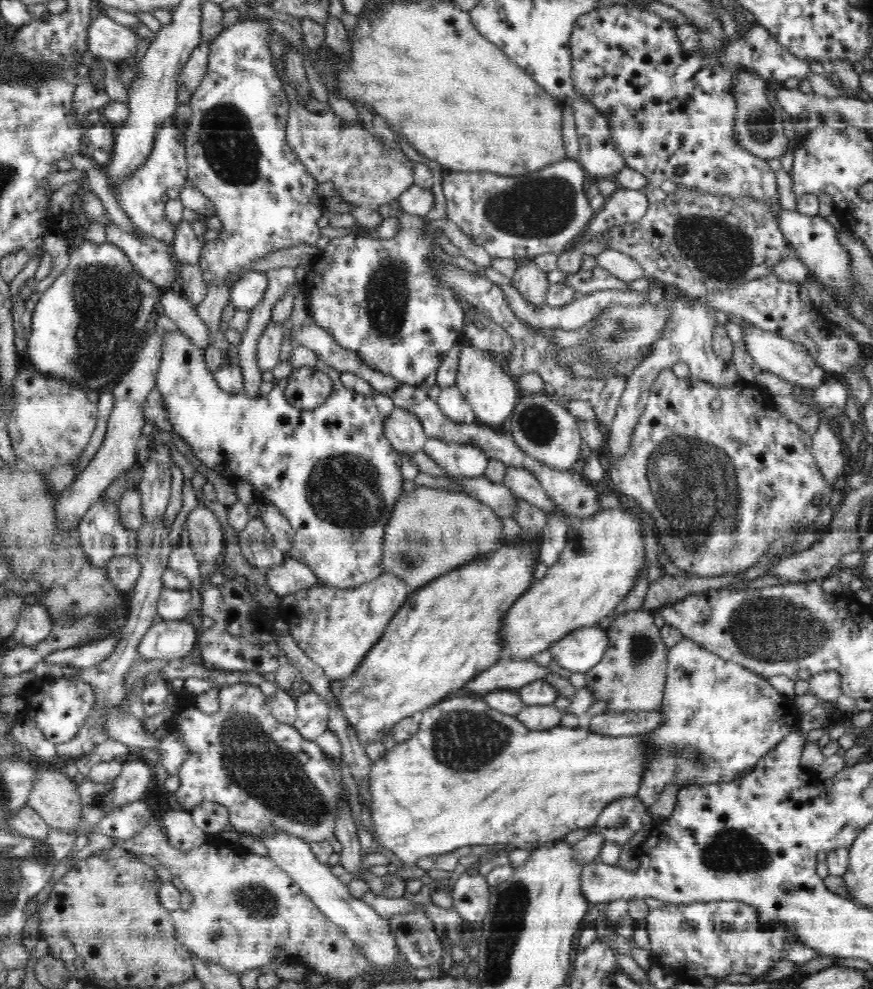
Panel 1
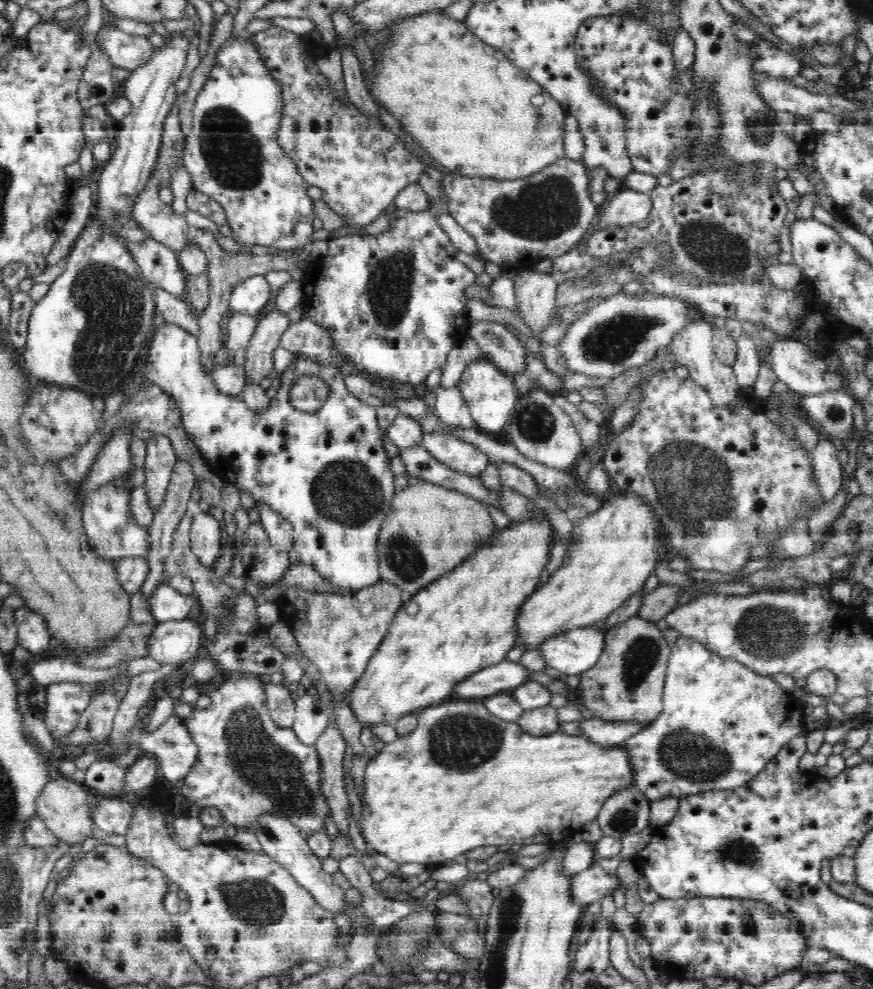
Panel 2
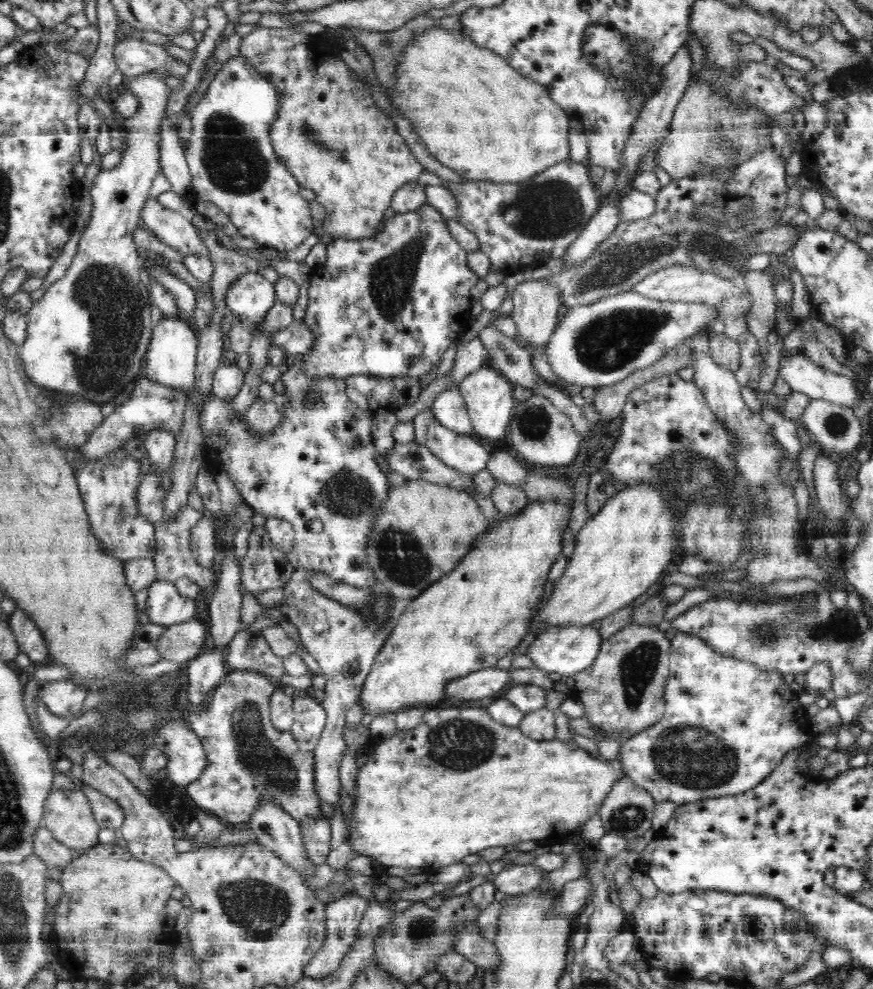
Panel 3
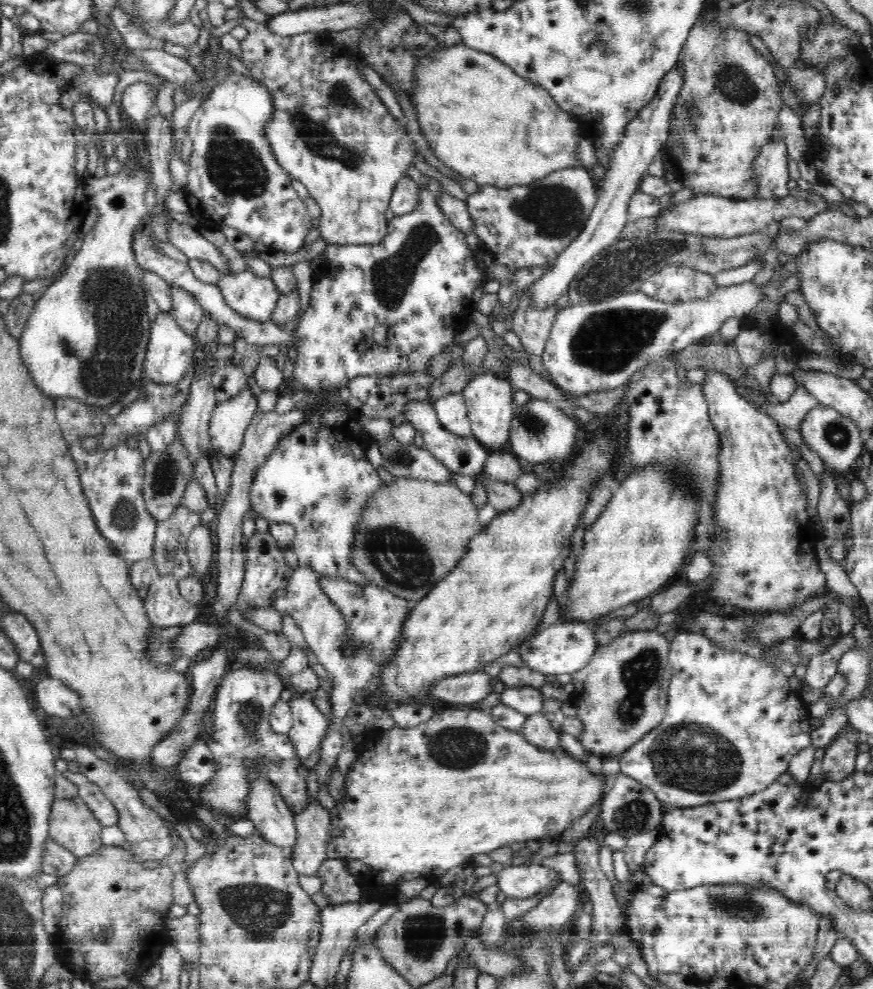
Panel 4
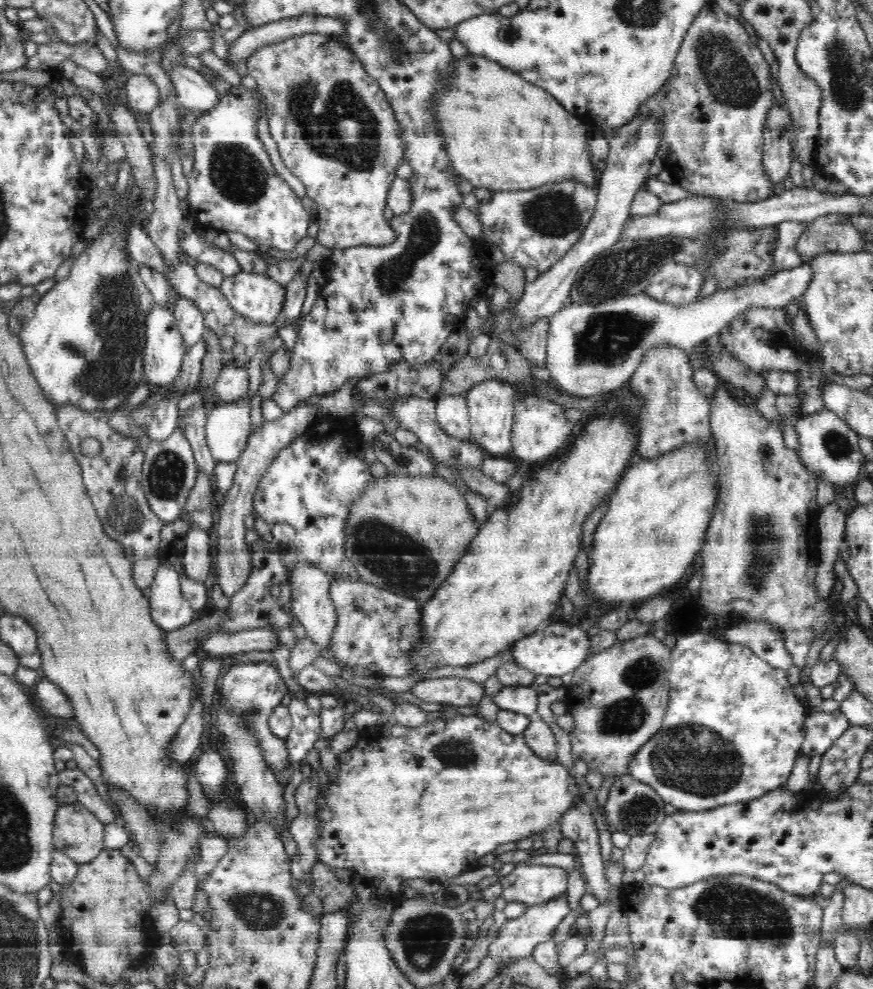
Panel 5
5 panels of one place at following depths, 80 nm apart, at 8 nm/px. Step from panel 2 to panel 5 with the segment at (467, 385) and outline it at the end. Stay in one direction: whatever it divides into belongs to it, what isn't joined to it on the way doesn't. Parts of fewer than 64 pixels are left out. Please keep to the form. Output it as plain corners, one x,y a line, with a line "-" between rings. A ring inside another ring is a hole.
490,379
475,384
464,394
471,422
471,440
484,450
486,456
511,457
516,391
513,385

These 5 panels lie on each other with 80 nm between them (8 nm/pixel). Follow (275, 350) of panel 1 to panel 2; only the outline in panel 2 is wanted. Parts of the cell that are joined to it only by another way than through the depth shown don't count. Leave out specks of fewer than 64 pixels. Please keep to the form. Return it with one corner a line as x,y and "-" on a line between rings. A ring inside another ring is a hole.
272,308
260,322
250,339
249,345
245,349
246,378
258,383
275,370
274,350
278,348
281,337
291,326
288,315
280,312
277,308

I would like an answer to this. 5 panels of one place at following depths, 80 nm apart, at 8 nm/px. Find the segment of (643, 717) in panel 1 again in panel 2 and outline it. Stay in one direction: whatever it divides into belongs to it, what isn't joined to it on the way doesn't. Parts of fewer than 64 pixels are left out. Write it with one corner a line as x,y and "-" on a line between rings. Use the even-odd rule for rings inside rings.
596,717
580,721
581,734
588,737
596,745
606,748
624,745
630,736
644,730
648,725
648,723
636,720
612,722

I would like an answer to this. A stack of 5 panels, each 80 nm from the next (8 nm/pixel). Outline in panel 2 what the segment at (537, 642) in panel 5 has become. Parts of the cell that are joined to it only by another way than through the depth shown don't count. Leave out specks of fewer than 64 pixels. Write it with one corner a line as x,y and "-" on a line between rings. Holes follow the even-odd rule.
580,627
556,634
538,646
546,667
563,674
580,675
593,668
604,652
605,633
601,629

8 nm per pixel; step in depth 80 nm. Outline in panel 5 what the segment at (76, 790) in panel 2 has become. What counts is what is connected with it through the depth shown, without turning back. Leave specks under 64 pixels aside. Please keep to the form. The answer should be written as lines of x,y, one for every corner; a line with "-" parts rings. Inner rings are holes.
80,801
59,804
54,820
53,845
76,863
89,863
104,850
105,824

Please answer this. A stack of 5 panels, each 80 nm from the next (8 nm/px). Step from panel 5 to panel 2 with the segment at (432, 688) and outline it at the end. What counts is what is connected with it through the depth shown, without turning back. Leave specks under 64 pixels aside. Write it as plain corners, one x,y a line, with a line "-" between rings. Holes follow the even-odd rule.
503,662
488,666
468,679
454,686
453,697
455,698
482,698
502,692
509,692
511,689
529,681
531,671
522,666
520,662

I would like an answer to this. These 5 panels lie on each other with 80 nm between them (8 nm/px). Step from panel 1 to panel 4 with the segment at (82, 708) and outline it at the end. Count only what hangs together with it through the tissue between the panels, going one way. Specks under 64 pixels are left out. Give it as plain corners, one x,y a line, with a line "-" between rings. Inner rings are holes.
41,678
35,691
42,715
70,719
82,713
80,695
56,678

